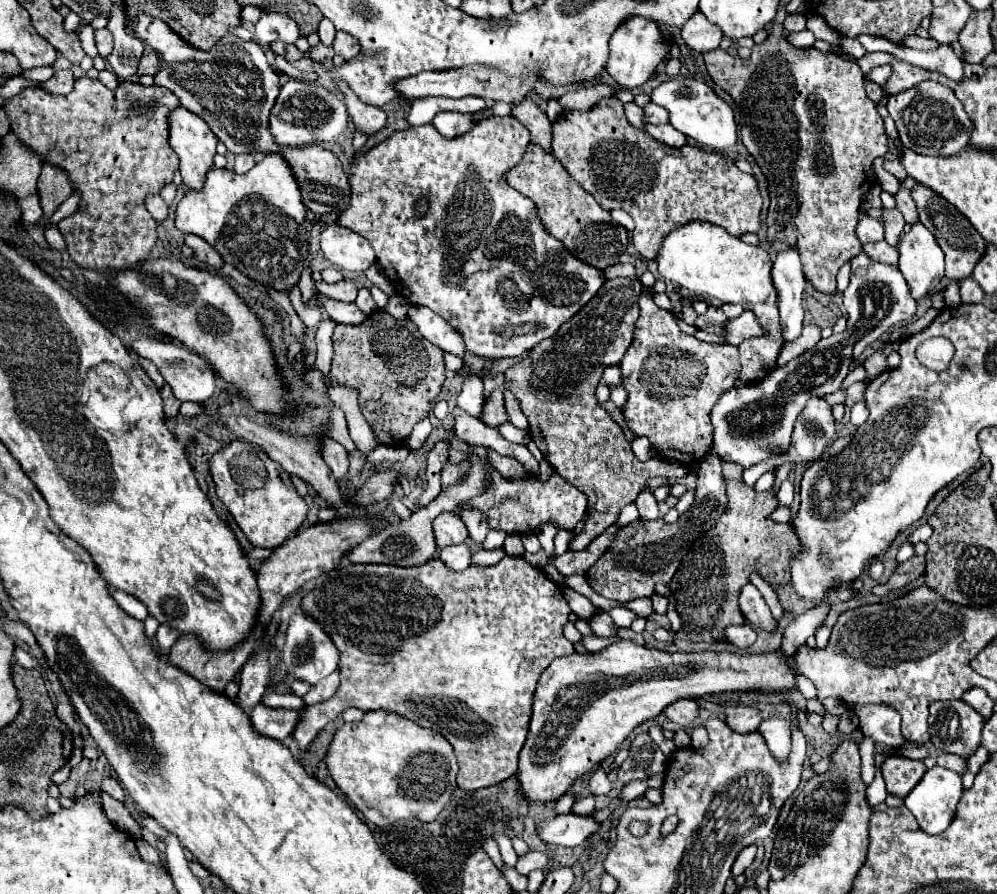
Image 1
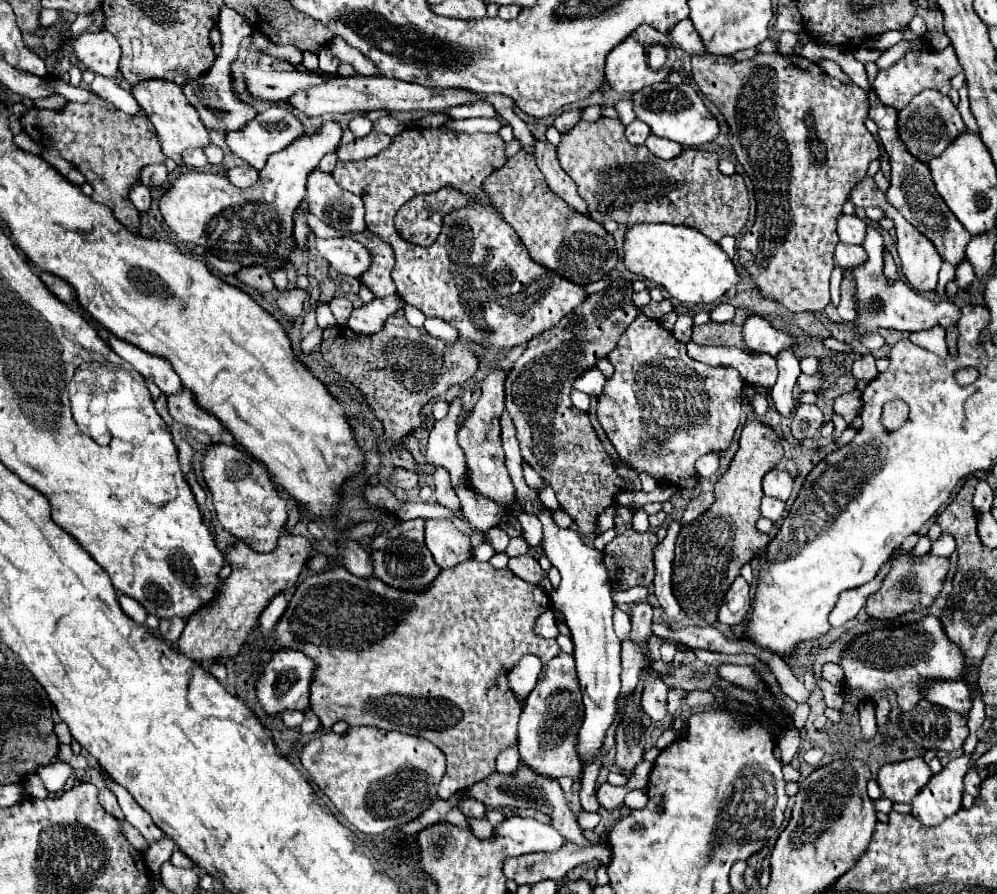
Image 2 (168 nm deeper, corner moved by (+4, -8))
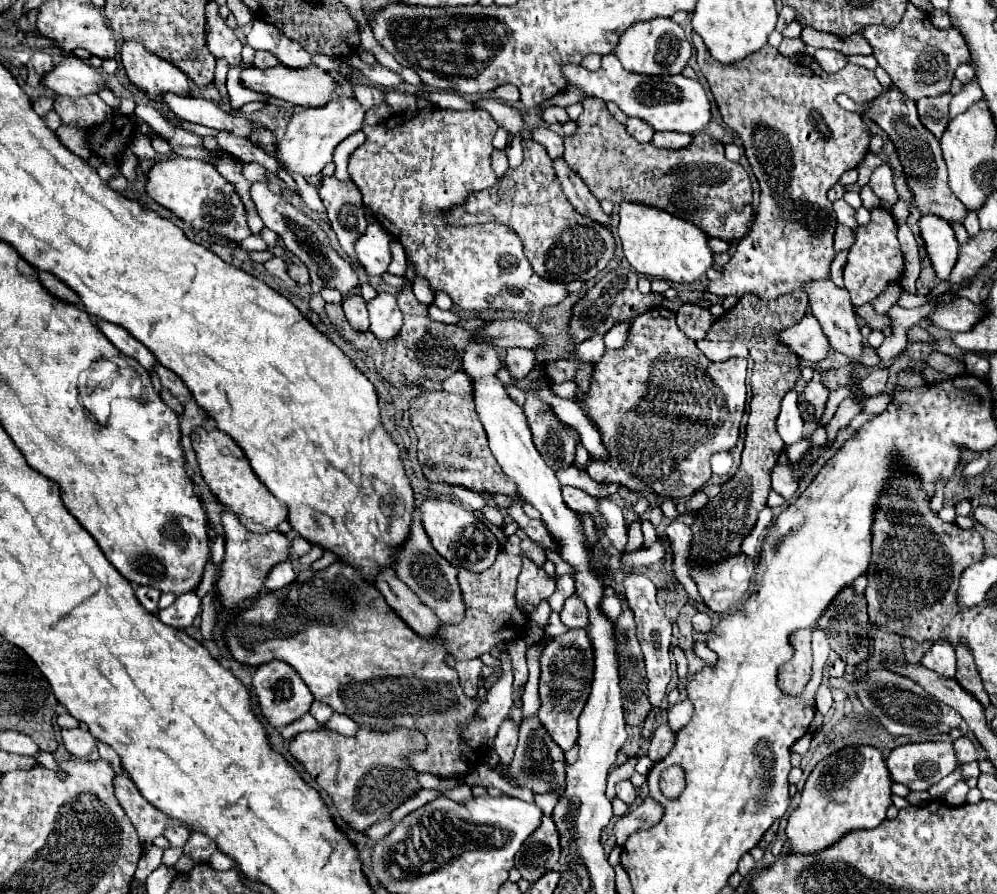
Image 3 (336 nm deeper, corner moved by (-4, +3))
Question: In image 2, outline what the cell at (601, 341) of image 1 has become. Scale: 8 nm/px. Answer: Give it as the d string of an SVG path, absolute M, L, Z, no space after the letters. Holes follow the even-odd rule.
M613 279L611 287L597 291L585 299L583 305L579 305L573 313L563 317L559 325L545 331L543 335L529 341L525 353L515 361L513 369L507 373L505 379L505 409L509 411L515 427L517 427L517 441L521 447L523 459L553 487L561 509L571 515L571 519L577 523L581 535L593 535L597 529L597 517L615 503L615 497L623 491L633 491L633 485L625 481L621 475L617 475L617 465L605 451L603 443L599 441L589 415L585 411L579 411L571 403L571 389L573 383L589 369L593 369L601 359L609 357L609 351L617 347L619 337L623 331L631 325L631 321L637 317L639 309L633 303L633 287L631 281L625 279Z

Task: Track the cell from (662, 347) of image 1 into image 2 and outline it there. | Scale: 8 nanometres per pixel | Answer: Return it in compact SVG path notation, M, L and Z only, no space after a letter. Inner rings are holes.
M639 313L637 319L629 325L629 329L621 335L619 339L619 347L615 347L611 353L609 353L609 361L613 363L615 367L615 373L611 379L607 379L605 383L605 393L603 397L599 397L599 403L597 403L597 417L599 417L599 423L603 425L607 437L611 439L611 443L615 445L619 457L635 471L647 471L651 477L655 477L657 483L663 483L663 477L665 477L665 483L671 483L671 485L677 485L679 489L693 489L697 485L697 479L693 477L695 473L695 461L705 455L705 453L711 453L711 451L725 451L727 445L731 443L731 437L739 425L739 415L741 415L741 387L743 387L743 379L739 375L737 369L733 367L711 367L711 365L705 365L701 361L695 361L687 355L685 351L685 343L679 343L669 331L665 331L659 321L655 319L647 319L647 315Z

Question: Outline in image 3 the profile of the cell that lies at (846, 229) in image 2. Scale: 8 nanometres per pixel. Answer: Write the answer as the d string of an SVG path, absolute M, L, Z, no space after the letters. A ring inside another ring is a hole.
M835 200L833 202L833 210L837 214L837 222L839 224L845 224L849 228L857 228L857 222L855 222L855 210L845 202L845 200Z

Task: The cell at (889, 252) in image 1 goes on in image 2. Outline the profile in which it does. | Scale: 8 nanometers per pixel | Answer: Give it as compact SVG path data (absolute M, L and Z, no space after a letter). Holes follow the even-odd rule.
M839 243L835 249L835 265L841 269L853 269L867 261L867 251L863 245L847 245Z

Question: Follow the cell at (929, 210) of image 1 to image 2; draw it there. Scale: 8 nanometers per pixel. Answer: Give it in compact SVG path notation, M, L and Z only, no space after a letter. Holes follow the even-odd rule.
M869 91L869 117L879 125L879 137L883 141L883 147L891 161L891 187L885 193L887 201L913 225L917 227L939 251L941 259L945 263L951 263L953 267L959 267L959 263L965 259L967 243L971 241L969 231L957 221L957 217L951 213L951 209L943 203L943 199L937 195L935 185L931 183L931 175L925 163L919 163L913 155L907 153L903 143L897 135L897 109L883 105L875 91Z

